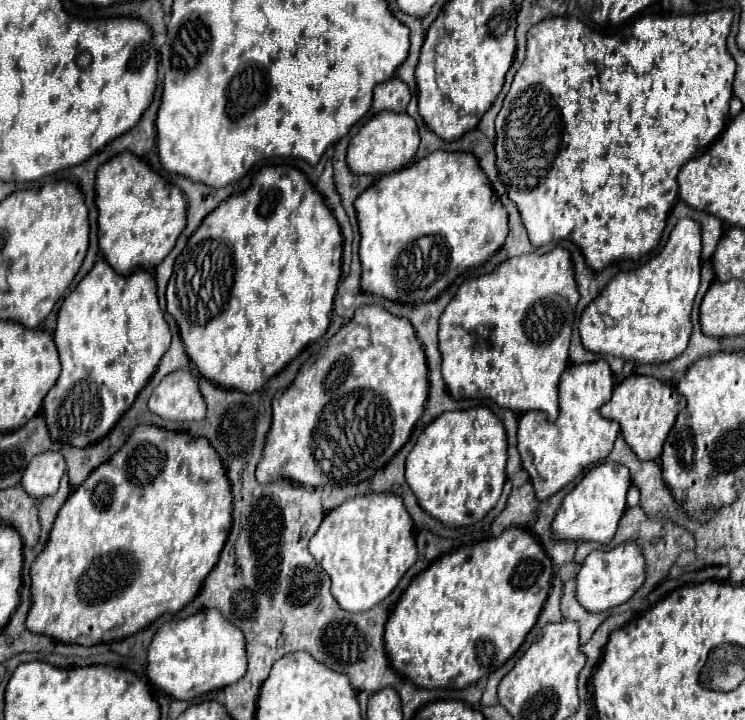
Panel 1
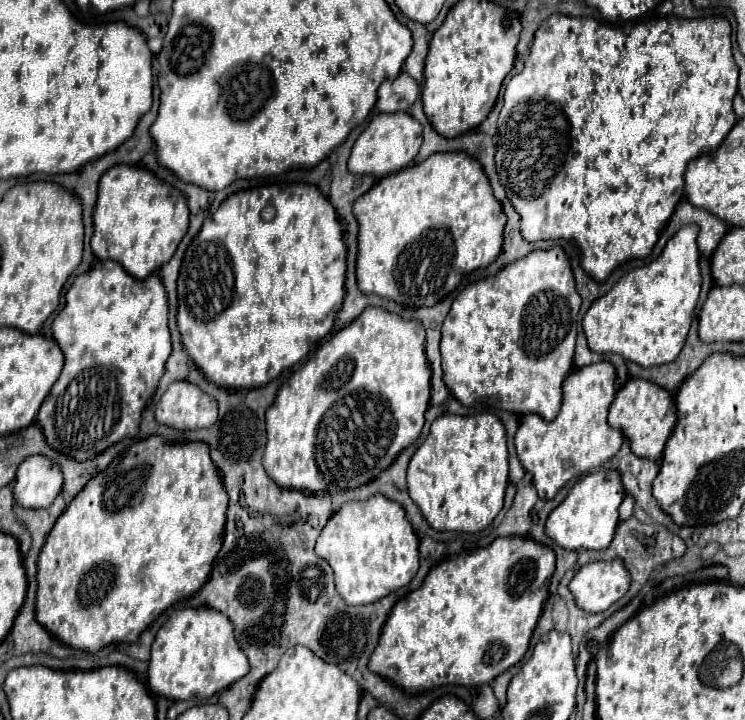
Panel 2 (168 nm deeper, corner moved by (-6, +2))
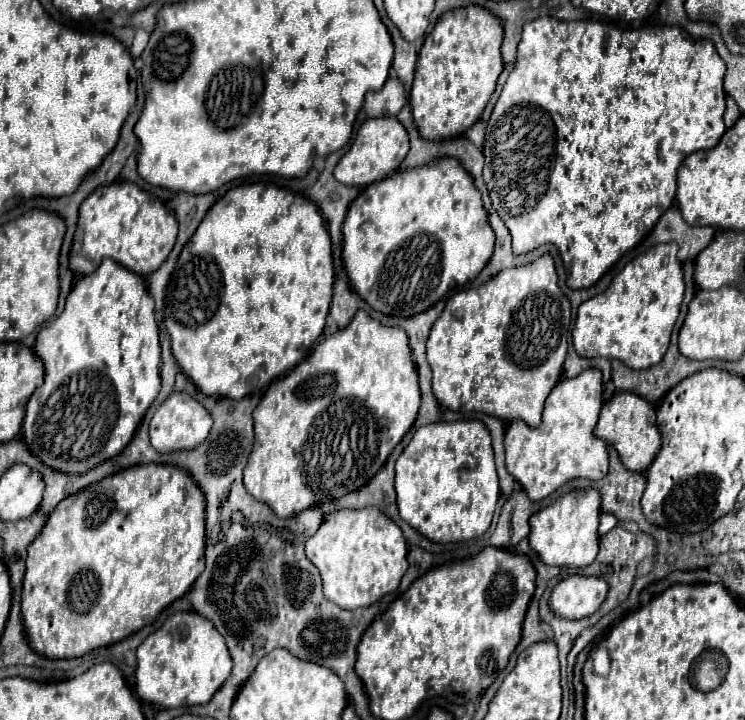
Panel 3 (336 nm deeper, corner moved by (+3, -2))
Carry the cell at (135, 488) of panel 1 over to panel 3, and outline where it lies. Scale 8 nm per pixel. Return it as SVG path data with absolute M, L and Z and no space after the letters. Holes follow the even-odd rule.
M168 464L130 466L64 498L50 512L44 532L28 546L22 620L32 650L46 658L78 658L154 622L168 604L190 590L204 570L204 510L204 494L192 476Z

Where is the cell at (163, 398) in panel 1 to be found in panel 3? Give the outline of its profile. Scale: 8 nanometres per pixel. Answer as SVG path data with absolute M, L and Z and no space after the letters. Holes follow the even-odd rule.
M172 392L154 412L154 418L150 422L150 442L162 454L176 450L194 450L208 438L210 428L212 428L212 416L200 402L196 402L186 392Z

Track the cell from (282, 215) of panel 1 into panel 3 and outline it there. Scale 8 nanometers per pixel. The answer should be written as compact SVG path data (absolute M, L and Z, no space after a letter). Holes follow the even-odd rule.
M262 182L234 186L208 210L172 272L164 308L172 356L206 396L244 398L260 392L310 354L324 330L332 284L330 238L320 212L308 198Z

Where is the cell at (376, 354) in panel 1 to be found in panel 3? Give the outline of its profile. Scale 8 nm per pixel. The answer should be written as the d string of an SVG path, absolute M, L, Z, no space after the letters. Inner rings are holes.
M360 310L346 328L324 338L304 362L300 362L294 370L290 370L290 374L286 374L284 378L280 378L268 386L264 398L260 400L258 408L254 410L256 436L254 436L254 446L252 446L248 464L244 468L244 486L246 486L248 494L252 494L256 500L268 504L278 518L294 518L296 514L300 514L306 508L312 508L312 506L318 506L322 502L336 500L344 494L350 494L350 492L362 488L384 466L384 462L390 456L390 452L394 450L394 446L402 440L402 436L414 424L418 408L420 408L420 388L418 388L416 366L412 362L412 352L408 346L408 336L404 334L402 328L382 326L378 320L370 318L364 310Z

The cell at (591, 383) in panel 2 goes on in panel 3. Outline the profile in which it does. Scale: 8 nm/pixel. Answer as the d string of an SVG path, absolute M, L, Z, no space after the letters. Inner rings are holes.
M596 368L560 380L550 392L542 424L530 428L526 422L514 420L506 428L506 470L522 484L528 498L538 502L574 478L600 480L608 474L606 442L594 436L594 426L602 408L602 372Z

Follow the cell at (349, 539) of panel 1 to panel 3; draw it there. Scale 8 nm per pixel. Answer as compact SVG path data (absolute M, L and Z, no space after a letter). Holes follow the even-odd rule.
M376 506L328 514L318 532L306 542L306 558L320 570L324 596L346 610L366 608L394 592L408 568L406 552L402 530Z

